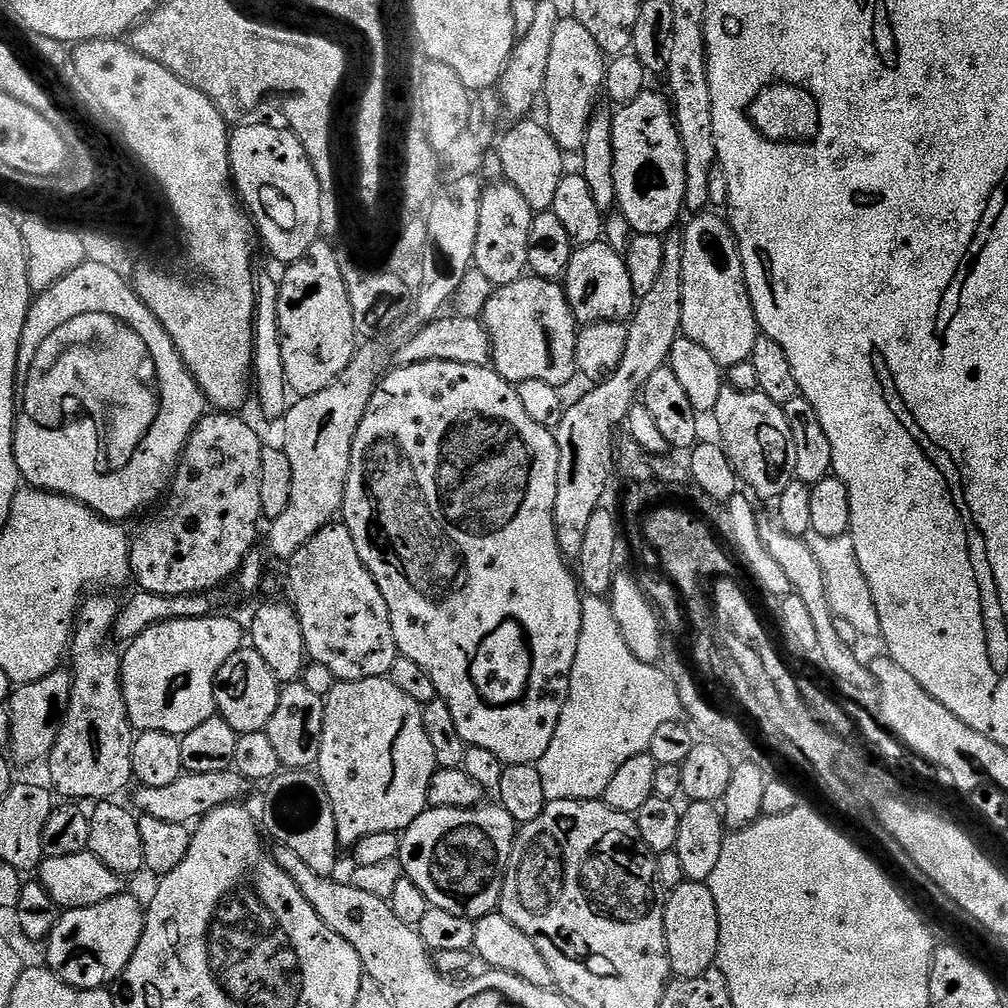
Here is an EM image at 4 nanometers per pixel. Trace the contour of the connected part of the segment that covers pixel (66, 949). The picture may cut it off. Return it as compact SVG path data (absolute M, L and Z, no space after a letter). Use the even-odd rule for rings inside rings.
M121 894L89 908L67 909L57 919L46 941L47 967L75 988L108 988L123 977L144 929L143 903Z

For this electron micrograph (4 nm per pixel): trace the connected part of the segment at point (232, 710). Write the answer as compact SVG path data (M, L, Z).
M250 646L238 649L218 670L216 675L216 710L238 734L245 732L263 732L268 727L270 718L274 718L274 710L278 710L281 684L274 678L270 666L258 650Z

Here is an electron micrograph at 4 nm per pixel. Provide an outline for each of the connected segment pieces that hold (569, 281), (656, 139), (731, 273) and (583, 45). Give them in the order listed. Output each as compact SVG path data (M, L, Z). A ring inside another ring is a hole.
M607 242L579 245L572 253L562 283L574 318L581 325L627 322L636 311L638 297L630 282L628 261L621 253L619 256Z
M651 90L641 92L638 98L623 105L613 115L612 137L614 138L614 190L618 212L624 215L624 220L633 228L631 230L633 233L663 237L681 223L680 212L685 211L684 195L686 194L686 154L669 97L659 96Z
M705 210L691 219L682 228L684 253L680 330L683 335L698 342L698 346L710 350L714 362L727 370L751 357L758 335L754 306L744 281L740 247L732 235L732 227L723 215Z
M562 18L551 41L550 58L547 59L542 104L548 107L546 127L561 153L579 153L584 146L586 130L597 107L596 99L604 92L606 57L594 42L586 26L575 18Z

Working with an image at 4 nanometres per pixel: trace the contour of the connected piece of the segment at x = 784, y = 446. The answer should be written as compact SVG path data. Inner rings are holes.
M726 386L722 394L718 394L714 419L720 427L719 443L728 453L737 477L743 483L745 480L757 497L775 501L796 474L794 442L783 407L766 398L762 391L743 392Z

